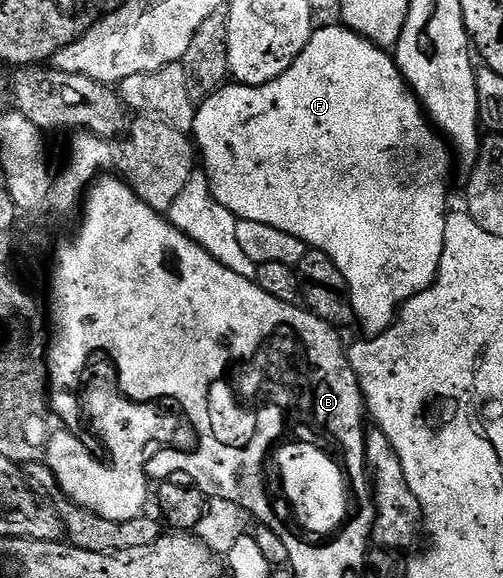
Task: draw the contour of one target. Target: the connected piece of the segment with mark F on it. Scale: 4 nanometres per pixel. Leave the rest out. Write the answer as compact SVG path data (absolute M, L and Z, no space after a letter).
M341 25L319 26L294 64L280 77L259 87L224 85L215 95L201 100L194 113L192 139L200 152L201 162L202 159L206 162L204 170L220 205L224 205L239 219L260 221L263 225L272 225L272 229L292 233L292 237L300 237L307 248L332 257L336 269L340 269L346 278L357 326L362 326L367 336L383 335L394 324L402 306L433 285L440 269L440 257L444 253L444 225L448 214L446 182L450 179L452 155L447 140L432 126L389 50L377 47Z

